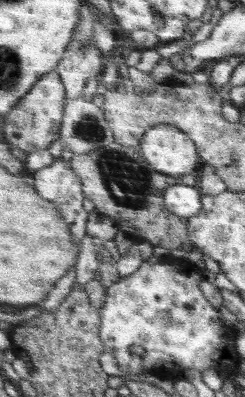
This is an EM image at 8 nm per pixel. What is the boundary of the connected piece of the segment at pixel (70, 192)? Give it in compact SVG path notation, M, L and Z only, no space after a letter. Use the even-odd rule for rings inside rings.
M57 158L48 168L34 175L34 186L47 200L52 200L70 224L74 235L83 241L88 235L91 206L84 193L83 179L73 171L70 161Z

